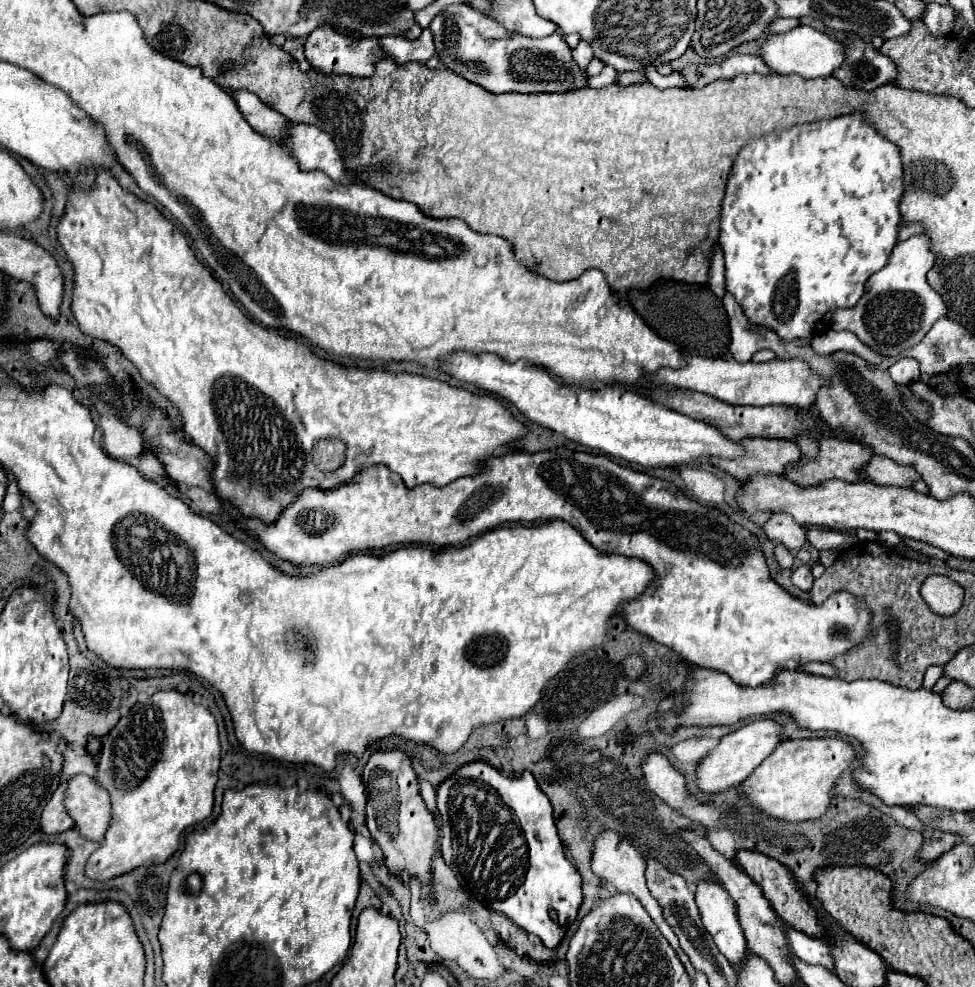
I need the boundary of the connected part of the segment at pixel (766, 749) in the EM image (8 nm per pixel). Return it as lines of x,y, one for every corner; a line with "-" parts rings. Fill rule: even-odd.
763,718
755,720
727,736
721,738
721,742
703,758
703,762
697,768
697,784
703,792
721,792
731,786
739,786
767,756
771,756
773,748
783,742
783,724

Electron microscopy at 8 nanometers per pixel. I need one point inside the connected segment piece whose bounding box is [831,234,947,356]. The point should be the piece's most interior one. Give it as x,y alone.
898,307

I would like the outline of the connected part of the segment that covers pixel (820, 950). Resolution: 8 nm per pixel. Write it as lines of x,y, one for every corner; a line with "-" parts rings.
785,928
785,936
789,938
789,948
795,956
799,956
807,964
819,964
833,970
833,958
829,954
829,946
823,940
817,940
809,934

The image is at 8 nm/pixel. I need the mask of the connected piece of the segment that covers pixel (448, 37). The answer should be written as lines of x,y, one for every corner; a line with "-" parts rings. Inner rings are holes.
453,4
433,20
433,38
437,56
449,70
493,94
571,92
587,86
587,72
573,60
573,52
565,44
561,32
553,32
545,38
509,34
469,4

